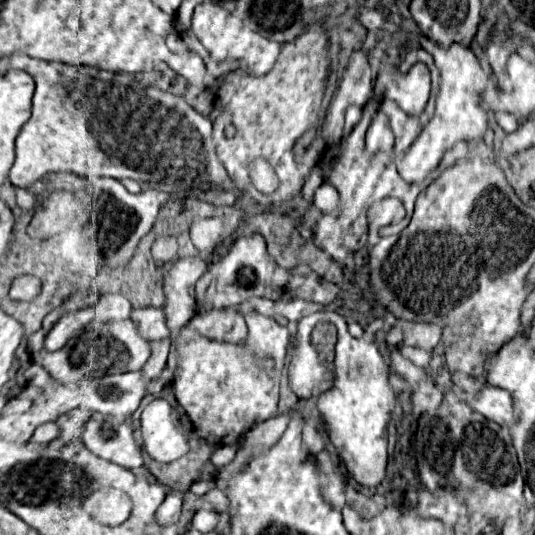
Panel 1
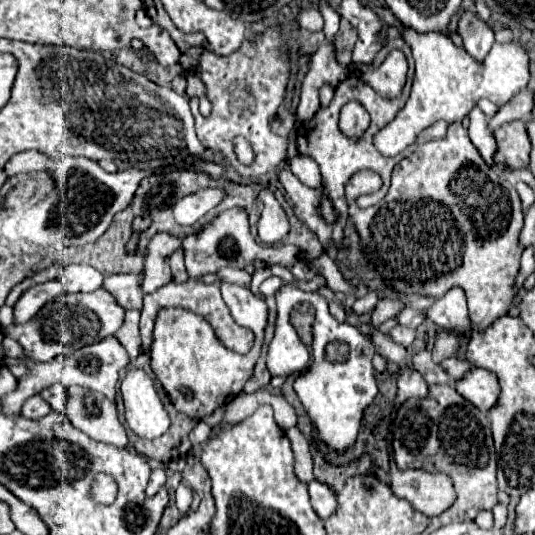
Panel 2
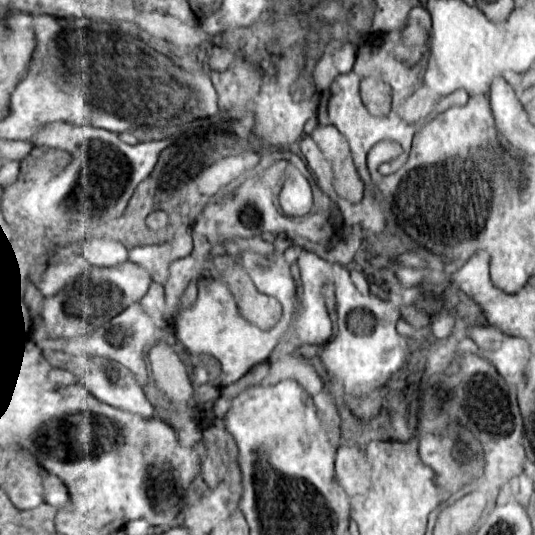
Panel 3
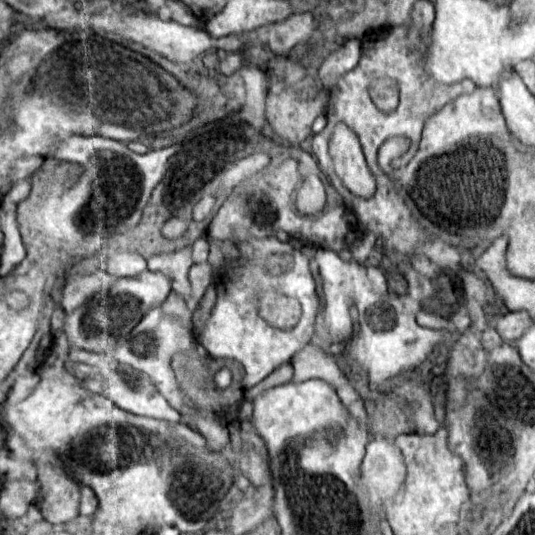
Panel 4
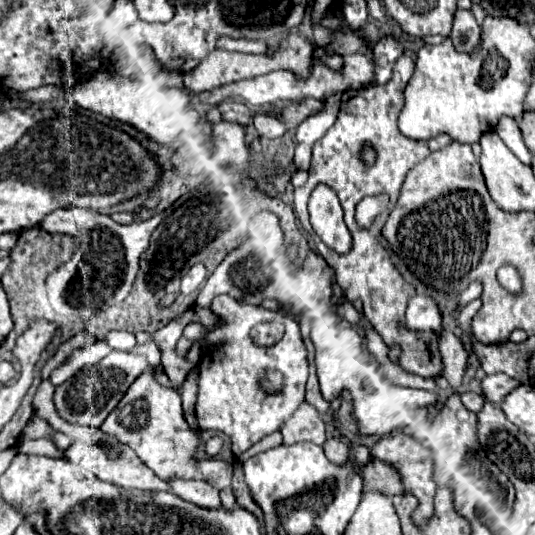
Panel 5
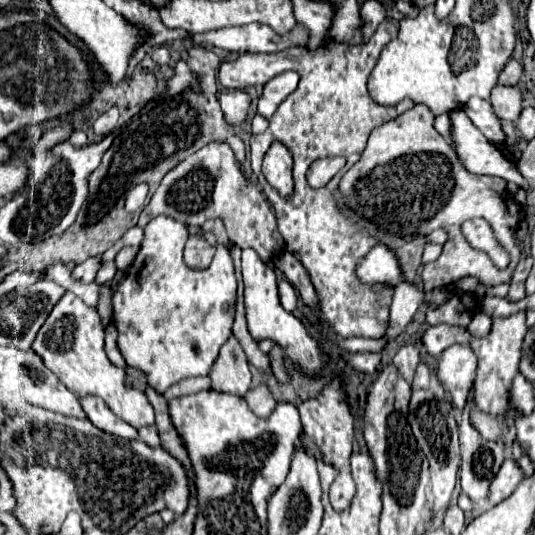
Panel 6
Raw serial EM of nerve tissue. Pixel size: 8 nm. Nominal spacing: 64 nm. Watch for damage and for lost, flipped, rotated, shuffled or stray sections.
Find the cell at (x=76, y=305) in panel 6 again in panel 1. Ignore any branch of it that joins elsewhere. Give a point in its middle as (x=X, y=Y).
(x=122, y=397)

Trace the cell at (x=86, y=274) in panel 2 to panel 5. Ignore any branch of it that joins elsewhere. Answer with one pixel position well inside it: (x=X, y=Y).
(x=121, y=341)

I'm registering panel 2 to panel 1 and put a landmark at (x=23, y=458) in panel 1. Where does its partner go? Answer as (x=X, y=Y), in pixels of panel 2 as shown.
(x=16, y=437)

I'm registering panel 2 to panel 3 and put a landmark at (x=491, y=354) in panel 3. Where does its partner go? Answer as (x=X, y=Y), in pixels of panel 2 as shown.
(x=467, y=387)

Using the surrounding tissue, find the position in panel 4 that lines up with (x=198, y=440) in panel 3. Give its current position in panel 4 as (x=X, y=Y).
(x=225, y=445)

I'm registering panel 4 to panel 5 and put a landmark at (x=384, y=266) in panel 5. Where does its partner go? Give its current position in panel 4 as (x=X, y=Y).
(x=406, y=207)

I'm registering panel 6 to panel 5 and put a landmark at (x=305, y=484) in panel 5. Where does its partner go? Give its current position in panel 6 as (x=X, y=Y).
(x=232, y=442)

